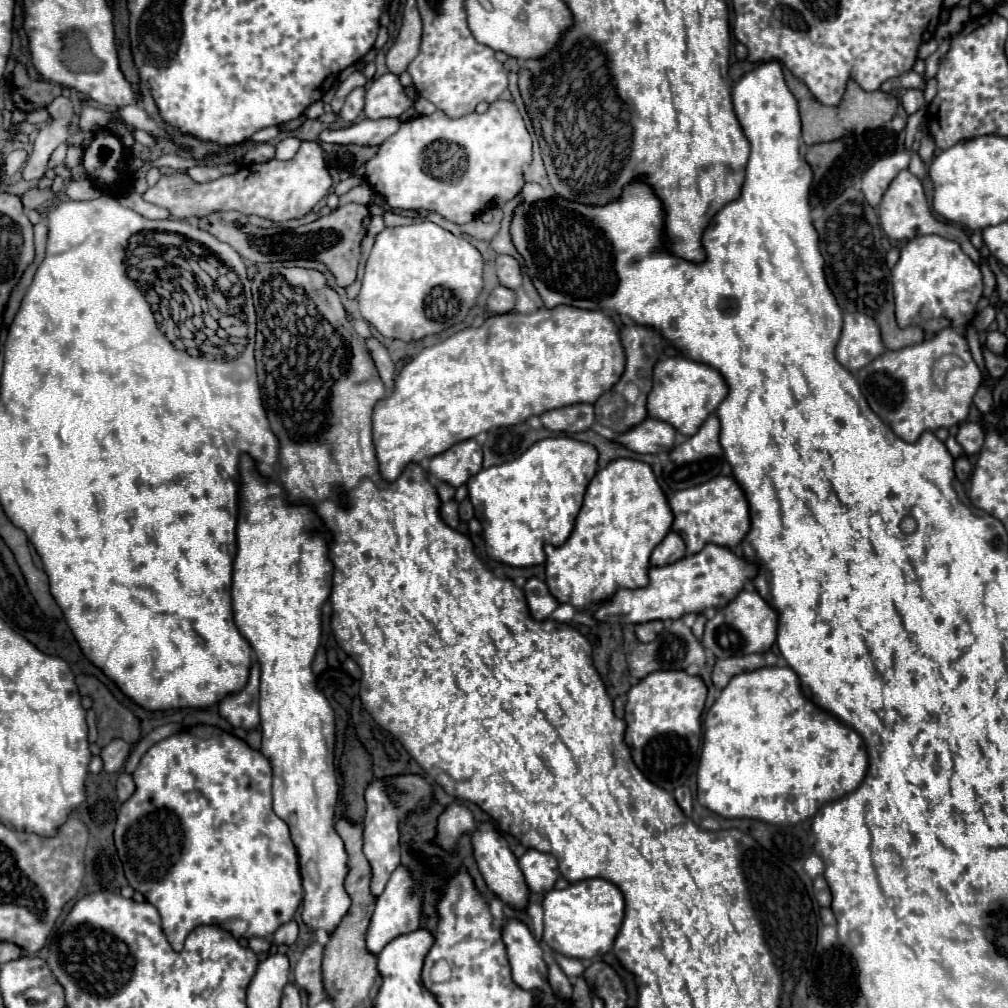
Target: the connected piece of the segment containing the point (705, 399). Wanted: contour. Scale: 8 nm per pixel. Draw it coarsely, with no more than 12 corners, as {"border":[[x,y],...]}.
{"border":[[686,357],[654,365],[648,417],[692,437],[728,387]]}

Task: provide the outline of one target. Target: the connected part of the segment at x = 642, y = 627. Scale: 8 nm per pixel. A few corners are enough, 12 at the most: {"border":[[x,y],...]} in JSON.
{"border":[[662,621],[636,625],[640,641],[654,641],[662,629]]}

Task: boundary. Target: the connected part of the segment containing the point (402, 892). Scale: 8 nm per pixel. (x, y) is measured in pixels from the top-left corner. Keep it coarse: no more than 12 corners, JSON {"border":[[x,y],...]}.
{"border":[[400,865],[376,899],[366,949],[418,929],[422,895]]}

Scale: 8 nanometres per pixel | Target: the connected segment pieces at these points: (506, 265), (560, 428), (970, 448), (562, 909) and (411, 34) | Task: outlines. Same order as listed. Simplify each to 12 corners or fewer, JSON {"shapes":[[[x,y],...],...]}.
{"shapes":[[[498,255],[496,273],[502,287],[520,289],[520,265],[510,255]],[[592,405],[544,411],[540,421],[558,433],[580,433],[594,425]],[[962,423],[956,441],[966,455],[980,451],[984,431],[978,423]],[[604,879],[552,889],[544,941],[574,959],[606,955],[624,897]],[[406,11],[400,35],[386,53],[390,73],[400,75],[418,55],[420,13]]]}

